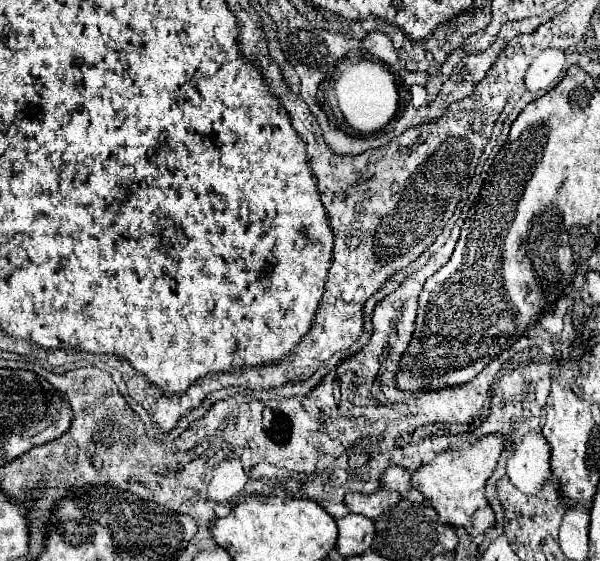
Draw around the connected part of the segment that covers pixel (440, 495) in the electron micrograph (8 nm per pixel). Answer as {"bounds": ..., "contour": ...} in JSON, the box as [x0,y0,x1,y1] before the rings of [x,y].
{"bounds":[412,436,502,536],"contour":[[[484,436],[484,440],[476,440],[472,446],[458,446],[456,450],[438,452],[436,456],[428,456],[420,466],[412,466],[412,488],[420,490],[422,496],[430,502],[438,512],[438,520],[448,526],[462,526],[470,536],[480,536],[488,528],[492,528],[494,512],[484,498],[484,486],[502,452],[502,436]]]}

